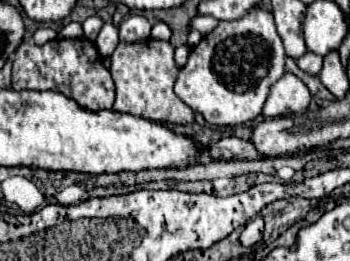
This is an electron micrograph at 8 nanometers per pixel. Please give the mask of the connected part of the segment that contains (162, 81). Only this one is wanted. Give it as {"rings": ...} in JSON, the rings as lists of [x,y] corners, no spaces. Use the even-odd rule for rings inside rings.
{"rings":[[[146,39],[140,43],[118,43],[110,59],[110,75],[116,87],[112,111],[130,113],[156,123],[188,125],[194,121],[194,111],[174,93],[178,67],[174,63],[174,47],[170,43],[156,39]]]}

